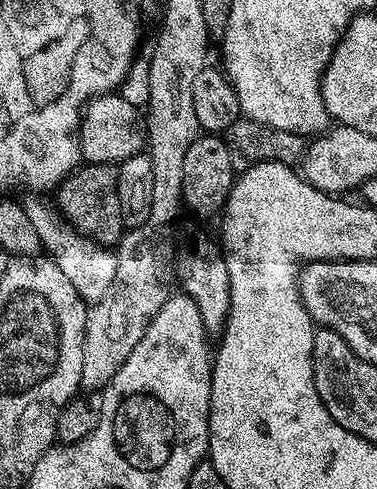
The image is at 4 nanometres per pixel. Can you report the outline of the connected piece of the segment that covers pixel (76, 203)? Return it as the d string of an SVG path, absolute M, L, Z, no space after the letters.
M102 162L83 164L71 177L57 187L57 209L68 222L79 229L80 234L92 238L98 246L114 247L122 240L125 227L121 216L121 200L117 196L119 171L114 165Z

